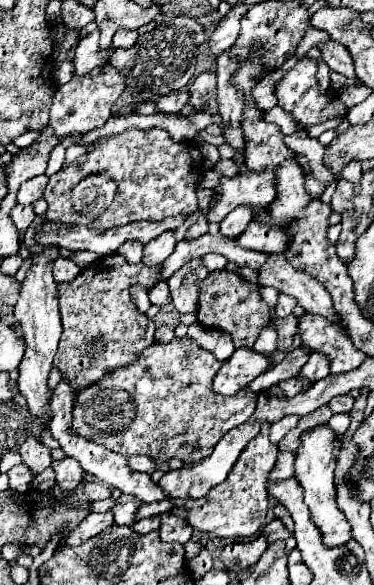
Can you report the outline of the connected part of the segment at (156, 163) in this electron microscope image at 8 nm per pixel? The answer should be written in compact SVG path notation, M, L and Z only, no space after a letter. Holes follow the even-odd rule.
M128 129L120 135L112 135L112 137L102 137L90 145L70 145L66 149L66 163L68 167L60 169L56 175L50 177L46 191L44 191L44 199L48 201L48 211L46 211L46 219L50 221L62 221L62 223L82 223L86 227L94 227L94 229L108 229L108 227L120 227L120 225L128 225L134 221L162 221L166 217L176 217L176 215L184 215L190 217L192 213L198 211L198 201L196 201L196 185L200 181L202 175L202 167L200 167L200 149L196 145L192 145L192 141L174 141L168 131L164 129ZM103 171L104 175L108 175L110 181L116 183L118 191L114 201L96 217L86 217L82 213L78 213L72 205L72 189L76 187L87 175Z

